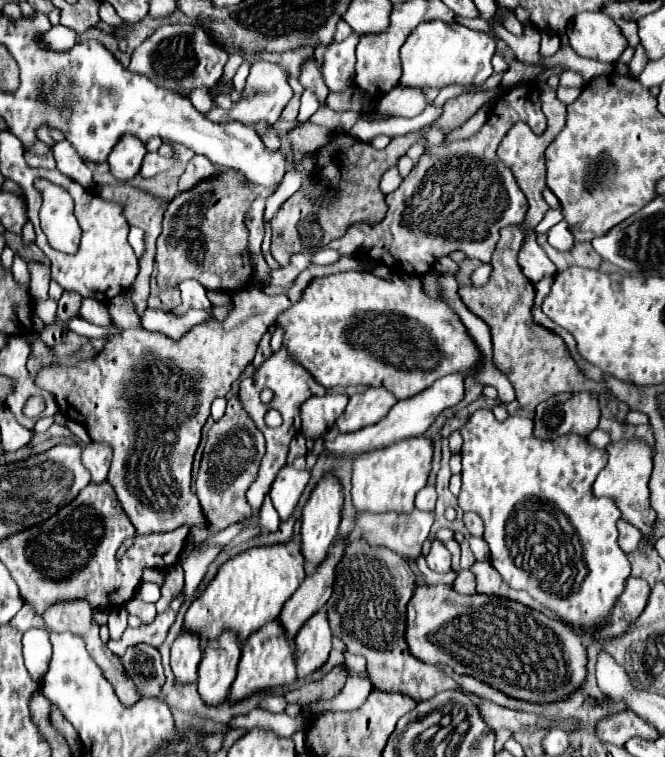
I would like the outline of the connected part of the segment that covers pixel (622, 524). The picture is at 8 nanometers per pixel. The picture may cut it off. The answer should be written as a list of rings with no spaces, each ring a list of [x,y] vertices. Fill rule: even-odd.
[[[620,519],[618,521],[618,545],[622,547],[622,551],[624,553],[632,553],[632,551],[636,551],[638,549],[638,545],[640,545],[640,531],[638,529],[634,529],[634,525],[630,525],[628,521],[624,521],[624,519]]]

